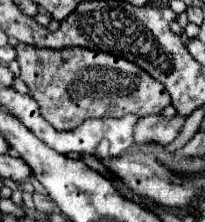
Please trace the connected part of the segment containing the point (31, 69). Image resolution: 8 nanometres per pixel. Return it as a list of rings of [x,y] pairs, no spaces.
[[[20,43],[16,47],[20,63],[20,79],[28,85],[30,97],[34,97],[40,105],[40,111],[44,119],[54,125],[60,131],[76,129],[80,123],[84,123],[90,117],[124,117],[124,115],[156,115],[162,113],[164,107],[170,105],[170,95],[166,93],[164,85],[160,85],[156,79],[152,79],[144,69],[136,67],[136,63],[130,63],[122,57],[108,55],[104,51],[92,51],[86,47],[66,47],[66,49],[40,49],[34,45]]]

